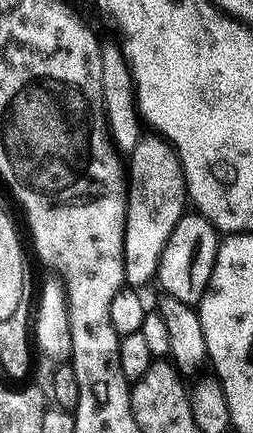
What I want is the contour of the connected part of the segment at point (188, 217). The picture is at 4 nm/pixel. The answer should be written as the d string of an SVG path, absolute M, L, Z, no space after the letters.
M198 212L184 213L183 218L175 225L159 261L160 291L173 296L182 302L198 304L207 291L211 269L215 263L215 254L219 250L220 235L213 223Z

